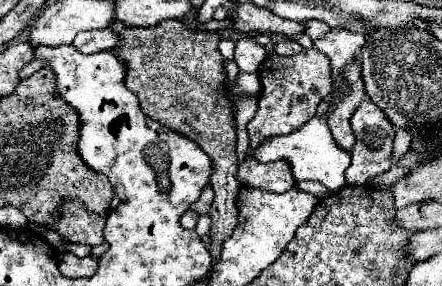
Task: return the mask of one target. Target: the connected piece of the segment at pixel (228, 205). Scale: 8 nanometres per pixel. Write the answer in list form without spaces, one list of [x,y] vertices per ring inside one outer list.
[[[161,20],[157,26],[149,26],[149,28],[125,28],[119,34],[119,44],[111,50],[115,56],[119,56],[125,62],[125,86],[139,98],[141,110],[157,120],[159,124],[191,138],[193,142],[197,142],[213,160],[213,168],[215,172],[211,174],[211,188],[215,192],[209,216],[211,216],[211,244],[207,246],[209,254],[211,254],[211,264],[215,264],[221,256],[221,246],[223,242],[233,234],[235,222],[237,222],[237,208],[235,208],[235,198],[239,194],[239,180],[237,180],[237,154],[235,154],[235,142],[237,142],[237,134],[235,134],[235,116],[233,116],[233,108],[229,98],[223,92],[223,84],[227,80],[225,76],[225,68],[223,68],[223,56],[217,50],[219,44],[219,36],[217,32],[193,32],[189,28],[185,28],[185,24],[181,24],[179,20]]]

